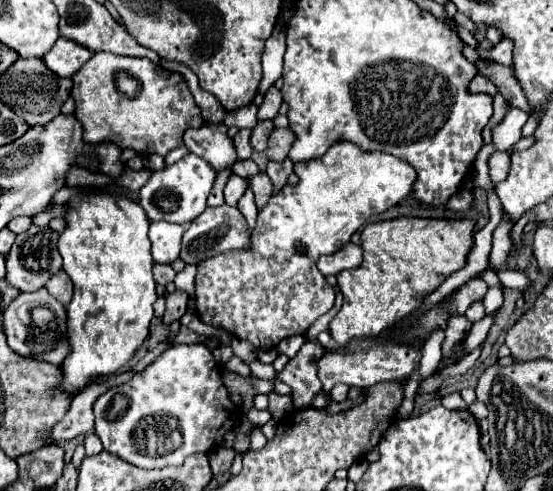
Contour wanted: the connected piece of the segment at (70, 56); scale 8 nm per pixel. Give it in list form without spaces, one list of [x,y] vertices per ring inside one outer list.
[[[59,37],[55,47],[43,57],[43,61],[59,77],[73,77],[79,67],[83,67],[91,59],[91,55],[93,53],[87,47]]]

